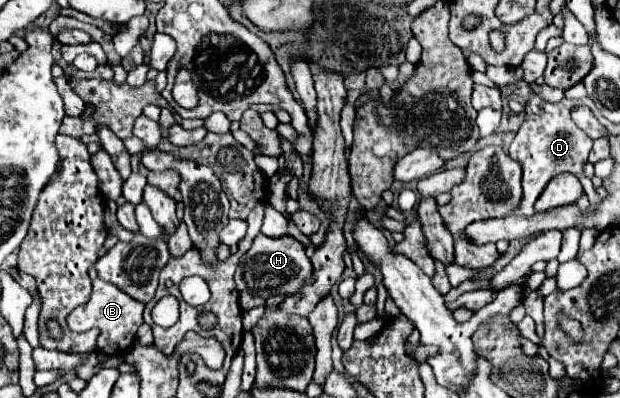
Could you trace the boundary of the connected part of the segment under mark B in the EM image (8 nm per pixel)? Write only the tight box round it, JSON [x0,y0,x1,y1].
[67,280,143,354]

